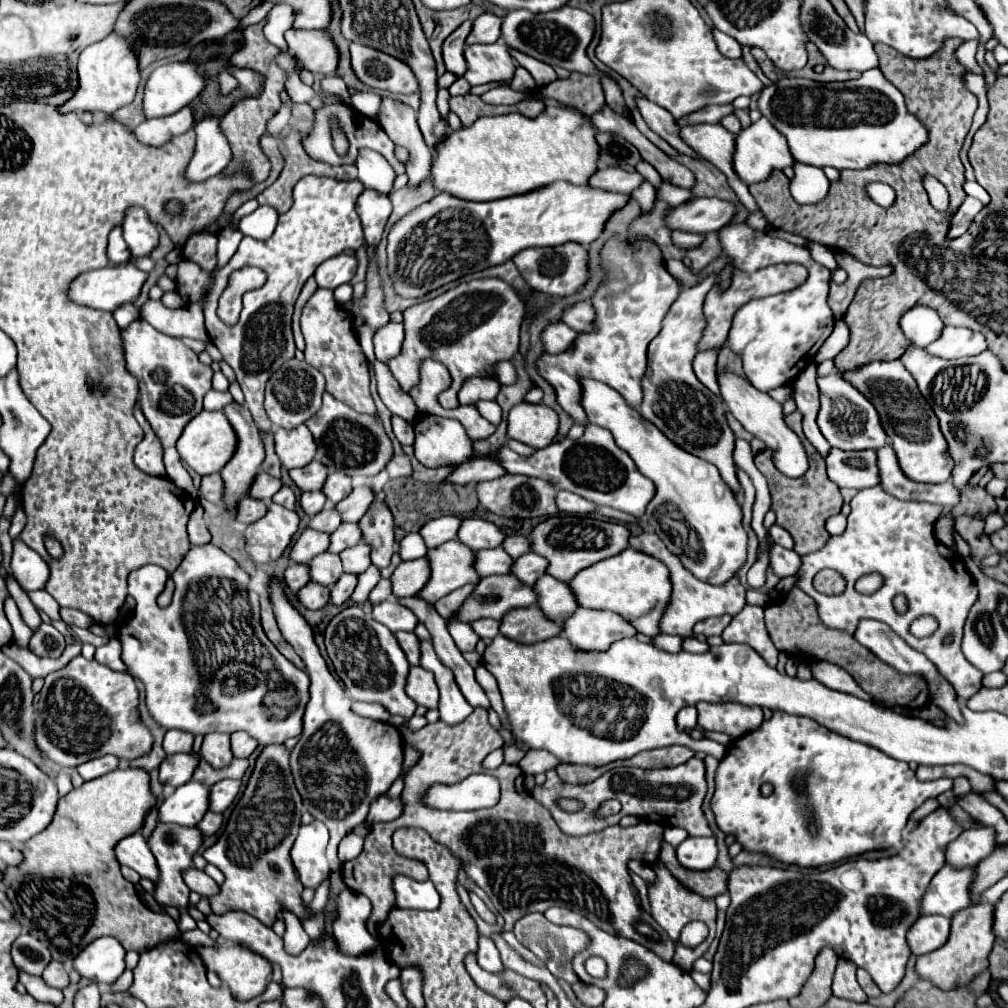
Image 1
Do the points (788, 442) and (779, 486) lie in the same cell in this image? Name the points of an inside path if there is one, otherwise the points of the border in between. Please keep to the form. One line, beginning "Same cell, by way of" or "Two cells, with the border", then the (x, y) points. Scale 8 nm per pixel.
Two cells, with the border (767, 448), (774, 451), (773, 460), (775, 466), (784, 475), (798, 478), (808, 472), (809, 461), (804, 446), (798, 435), (784, 421), (785, 416)

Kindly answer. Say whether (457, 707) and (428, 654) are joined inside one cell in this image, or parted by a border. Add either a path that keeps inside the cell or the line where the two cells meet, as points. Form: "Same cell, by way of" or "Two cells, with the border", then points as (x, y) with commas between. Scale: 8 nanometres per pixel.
Same cell, by way of (449, 704), (445, 688)

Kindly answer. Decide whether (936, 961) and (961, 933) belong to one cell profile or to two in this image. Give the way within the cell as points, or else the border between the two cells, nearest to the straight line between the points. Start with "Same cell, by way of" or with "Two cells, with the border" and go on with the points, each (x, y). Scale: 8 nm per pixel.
Same cell, by way of (952, 950)

